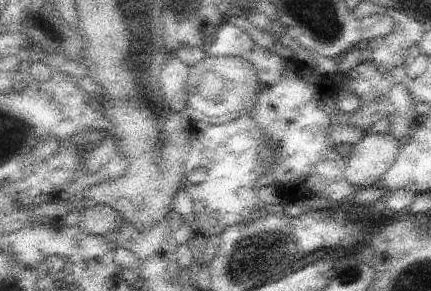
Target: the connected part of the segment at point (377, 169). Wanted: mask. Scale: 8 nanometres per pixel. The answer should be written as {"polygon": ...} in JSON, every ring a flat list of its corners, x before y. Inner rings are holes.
{"polygon":[[367,133,356,141,345,161,345,177,358,192,378,185,392,168,400,149,400,142,391,133]]}

